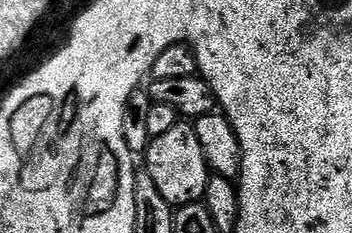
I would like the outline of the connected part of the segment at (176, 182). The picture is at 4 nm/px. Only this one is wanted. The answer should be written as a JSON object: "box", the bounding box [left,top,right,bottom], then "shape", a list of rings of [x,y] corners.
{"box":[142,119,210,207],"shape":[[[180,119],[174,127],[170,127],[170,131],[166,131],[166,135],[151,138],[142,161],[148,164],[145,165],[146,172],[154,187],[158,187],[158,195],[162,195],[168,205],[179,207],[203,202],[210,170],[206,155],[202,155],[202,143],[198,143],[195,124]]]}

